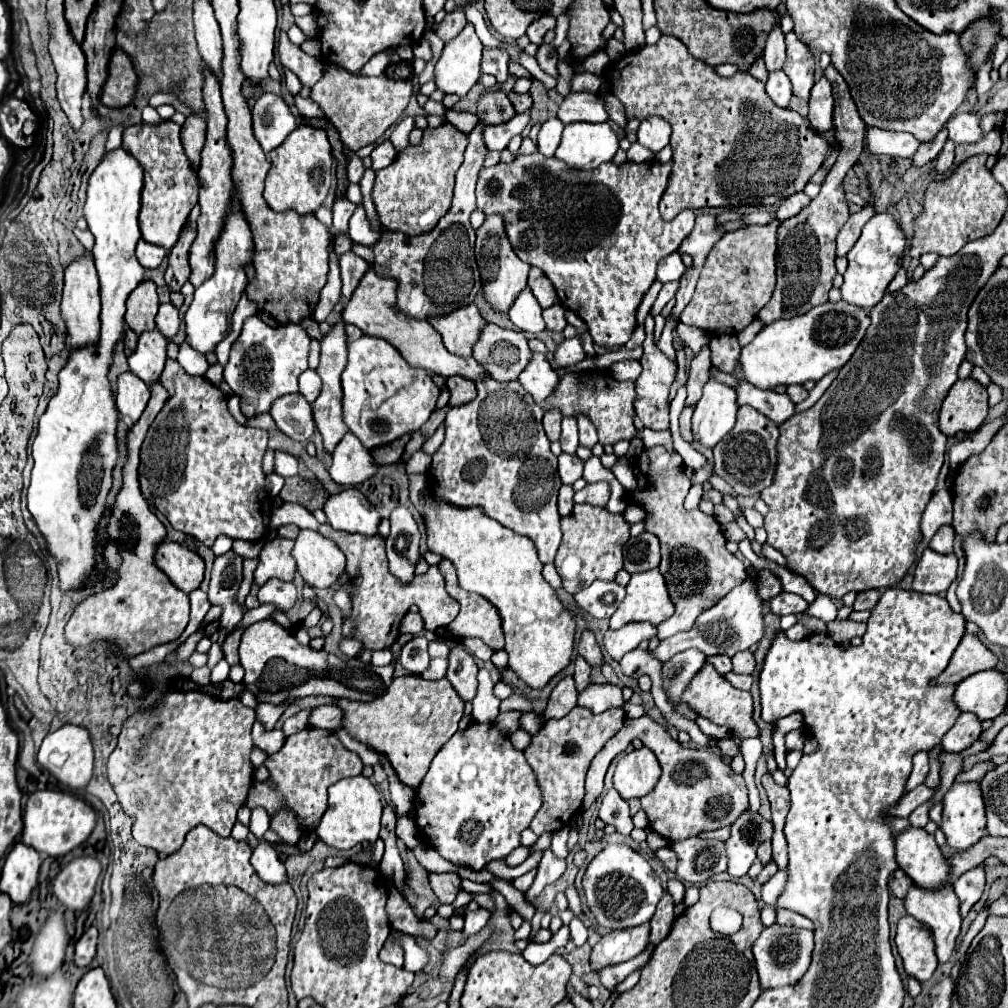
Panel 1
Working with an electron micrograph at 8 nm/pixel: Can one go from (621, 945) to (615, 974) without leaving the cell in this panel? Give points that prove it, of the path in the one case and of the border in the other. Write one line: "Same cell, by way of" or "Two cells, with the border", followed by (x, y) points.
Two cells, with the border (597, 973), (598, 970), (605, 969), (606, 966), (618, 965), (620, 962), (626, 962), (626, 960), (635, 958), (649, 944)

